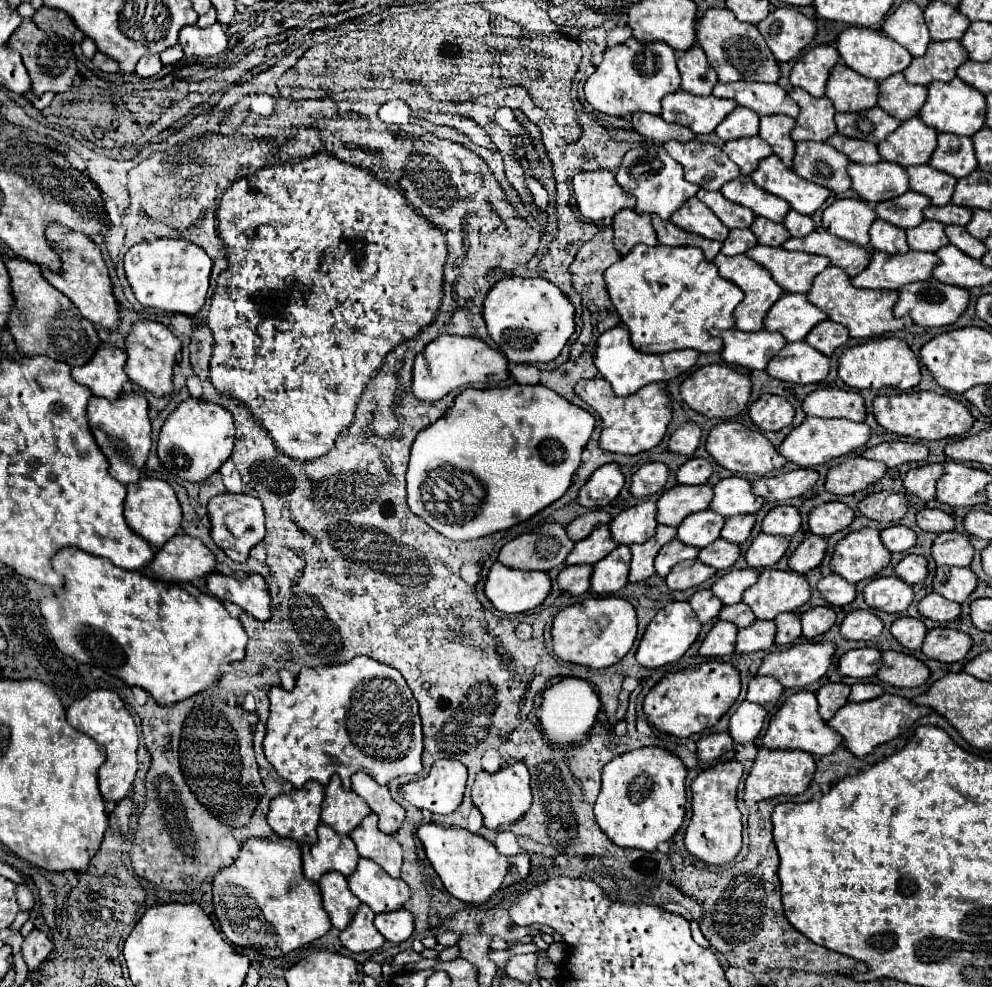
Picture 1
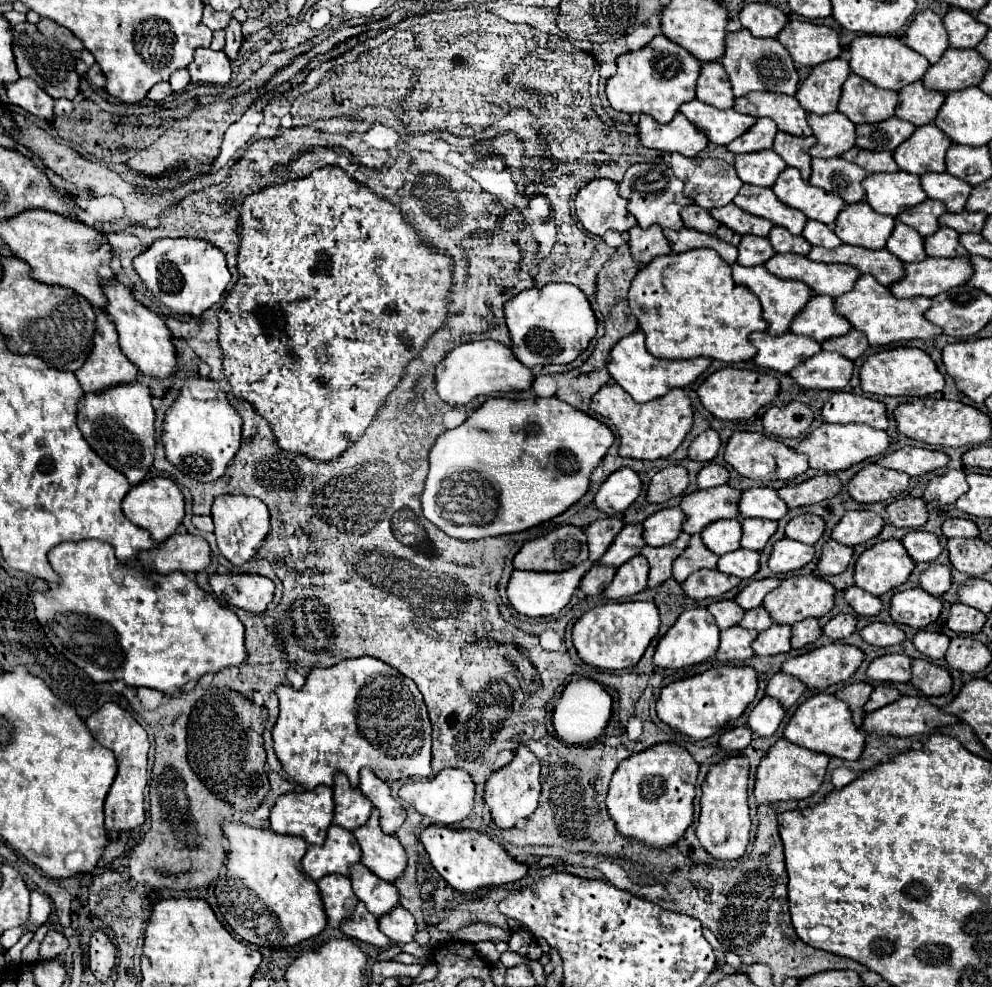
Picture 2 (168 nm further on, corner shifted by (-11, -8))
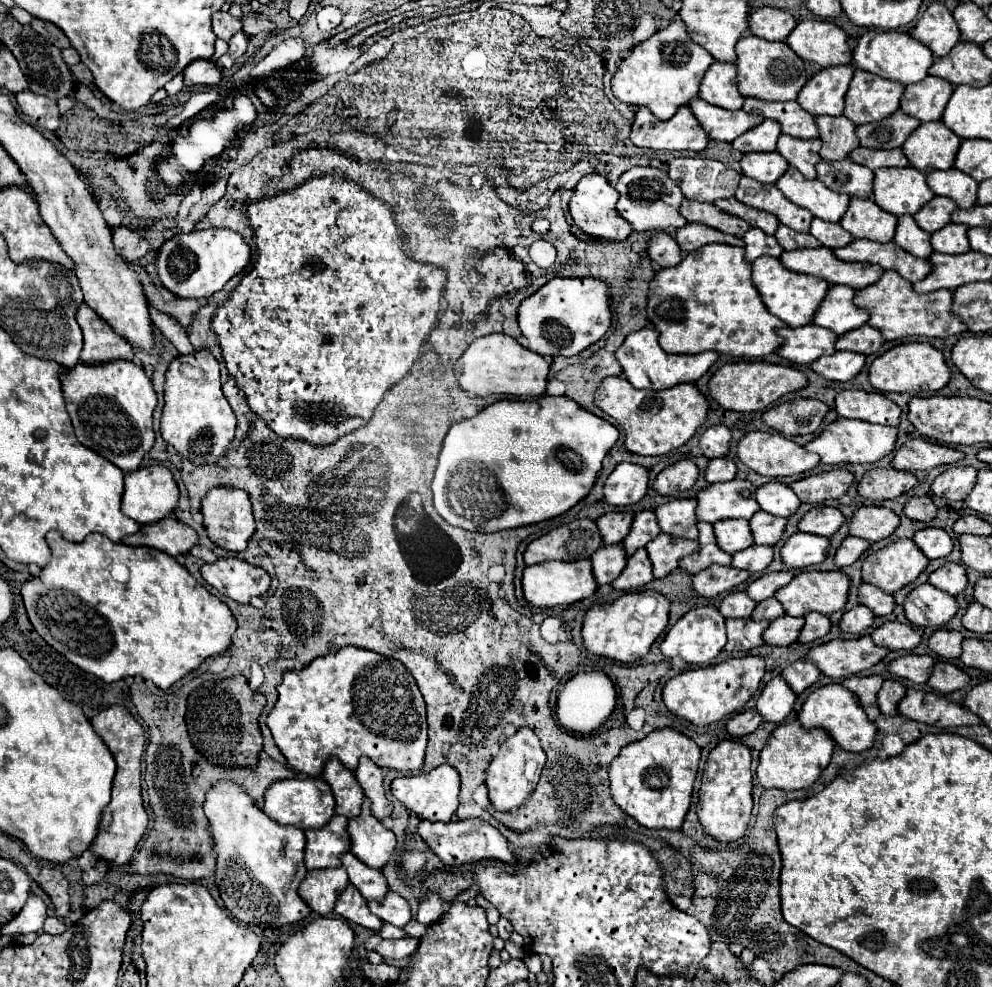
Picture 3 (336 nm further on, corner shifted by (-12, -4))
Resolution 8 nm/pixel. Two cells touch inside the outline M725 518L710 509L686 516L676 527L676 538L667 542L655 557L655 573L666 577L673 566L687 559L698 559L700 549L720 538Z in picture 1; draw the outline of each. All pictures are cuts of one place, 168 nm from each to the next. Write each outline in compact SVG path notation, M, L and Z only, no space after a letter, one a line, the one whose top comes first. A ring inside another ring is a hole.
M710 509L686 516L676 527L676 540L703 549L720 538L725 518Z
M676 538L667 542L661 547L661 550L655 557L655 573L659 576L666 577L673 566L687 559L698 559L700 548L679 542Z

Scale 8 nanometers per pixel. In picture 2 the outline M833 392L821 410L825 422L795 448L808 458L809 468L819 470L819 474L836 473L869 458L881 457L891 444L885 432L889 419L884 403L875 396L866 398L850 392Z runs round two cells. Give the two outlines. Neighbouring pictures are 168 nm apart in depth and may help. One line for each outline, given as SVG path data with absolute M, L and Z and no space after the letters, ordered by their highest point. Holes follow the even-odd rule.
M833 391L821 410L822 419L829 423L862 423L878 430L887 430L889 419L884 403L875 396L866 398L855 393Z
M825 421L802 440L795 449L808 458L809 468L819 470L821 474L836 473L838 470L846 470L869 458L881 457L890 444L890 438L885 431L871 428L867 424L840 424Z

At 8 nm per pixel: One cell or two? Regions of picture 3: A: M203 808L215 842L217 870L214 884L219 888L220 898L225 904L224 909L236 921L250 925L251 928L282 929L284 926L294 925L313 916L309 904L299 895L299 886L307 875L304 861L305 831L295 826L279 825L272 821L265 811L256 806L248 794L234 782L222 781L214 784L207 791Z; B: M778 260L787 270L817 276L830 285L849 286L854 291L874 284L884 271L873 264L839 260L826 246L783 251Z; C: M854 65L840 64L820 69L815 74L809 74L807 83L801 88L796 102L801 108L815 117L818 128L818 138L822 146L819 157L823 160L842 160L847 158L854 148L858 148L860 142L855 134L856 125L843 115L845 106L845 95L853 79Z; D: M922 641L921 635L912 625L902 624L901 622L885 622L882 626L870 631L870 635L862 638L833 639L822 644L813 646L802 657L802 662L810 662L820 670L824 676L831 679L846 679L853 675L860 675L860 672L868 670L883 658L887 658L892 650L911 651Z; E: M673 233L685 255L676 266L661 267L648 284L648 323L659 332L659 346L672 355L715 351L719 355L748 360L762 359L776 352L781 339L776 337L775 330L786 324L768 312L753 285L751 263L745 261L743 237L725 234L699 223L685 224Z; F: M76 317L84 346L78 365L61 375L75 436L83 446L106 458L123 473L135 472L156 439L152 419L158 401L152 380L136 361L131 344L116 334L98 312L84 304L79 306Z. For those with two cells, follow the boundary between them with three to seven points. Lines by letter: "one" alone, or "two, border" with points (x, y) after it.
A: one
B: one
C: two, border (842, 115), (824, 114), (815, 117)
D: two, border (870, 635), (871, 640), (876, 645), (887, 647), (890, 650)
E: two, border (743, 247), (714, 242), (706, 243), (685, 254)
F: two, border (135, 360), (115, 360), (107, 364), (84, 364), (80, 361)

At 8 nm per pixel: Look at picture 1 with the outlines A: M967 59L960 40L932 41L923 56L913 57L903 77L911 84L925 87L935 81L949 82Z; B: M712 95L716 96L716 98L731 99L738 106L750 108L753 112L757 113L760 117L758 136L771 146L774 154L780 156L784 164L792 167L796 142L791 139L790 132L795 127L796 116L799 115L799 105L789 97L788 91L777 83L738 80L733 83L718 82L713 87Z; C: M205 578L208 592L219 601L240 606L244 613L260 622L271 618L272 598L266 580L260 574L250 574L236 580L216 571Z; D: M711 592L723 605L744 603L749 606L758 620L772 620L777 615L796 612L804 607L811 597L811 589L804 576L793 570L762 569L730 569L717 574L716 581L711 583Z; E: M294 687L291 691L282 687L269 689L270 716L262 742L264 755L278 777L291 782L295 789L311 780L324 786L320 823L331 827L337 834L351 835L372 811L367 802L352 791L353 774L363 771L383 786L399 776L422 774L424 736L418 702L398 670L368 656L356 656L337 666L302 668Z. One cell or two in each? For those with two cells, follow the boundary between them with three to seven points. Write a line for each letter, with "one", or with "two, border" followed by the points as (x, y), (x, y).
A: one
B: two, border (760, 117), (770, 113), (784, 113), (795, 119)
C: one
D: two, border (759, 570), (756, 580), (741, 595), (742, 601)
E: two, border (325, 787), (329, 779), (336, 773), (341, 786), (346, 790), (351, 789)

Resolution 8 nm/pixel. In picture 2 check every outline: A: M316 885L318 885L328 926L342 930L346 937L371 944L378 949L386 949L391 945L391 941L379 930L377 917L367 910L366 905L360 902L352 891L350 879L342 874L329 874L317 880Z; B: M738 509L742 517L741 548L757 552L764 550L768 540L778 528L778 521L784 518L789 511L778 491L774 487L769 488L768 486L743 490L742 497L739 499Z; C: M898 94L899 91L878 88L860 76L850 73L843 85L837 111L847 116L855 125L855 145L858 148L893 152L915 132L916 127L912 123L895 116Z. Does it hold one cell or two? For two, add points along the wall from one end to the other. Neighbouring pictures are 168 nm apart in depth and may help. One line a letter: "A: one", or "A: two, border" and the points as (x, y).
A: two, border (359, 901), (341, 923), (340, 928)
B: two, border (742, 518), (761, 517), (777, 521)
C: two, border (894, 116), (891, 115), (877, 122), (865, 122), (855, 125)

